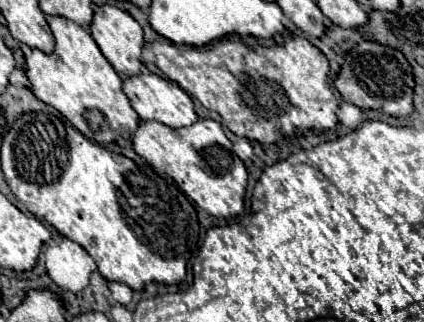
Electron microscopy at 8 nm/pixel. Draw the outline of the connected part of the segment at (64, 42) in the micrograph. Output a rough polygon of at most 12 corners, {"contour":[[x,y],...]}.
{"contour":[[49,17],[33,49],[35,97],[99,145],[141,119],[91,33]]}

